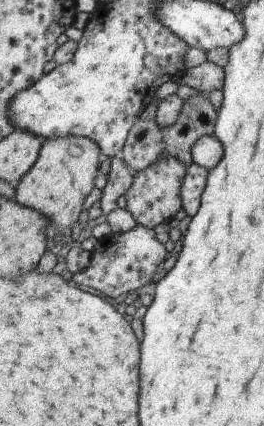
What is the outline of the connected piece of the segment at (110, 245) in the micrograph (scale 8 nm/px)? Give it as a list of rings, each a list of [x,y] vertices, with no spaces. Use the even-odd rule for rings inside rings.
[[[135,224],[132,229],[112,236],[108,234],[97,240],[88,253],[88,265],[74,273],[72,282],[82,287],[100,291],[104,296],[116,298],[122,293],[129,293],[151,281],[156,268],[166,259],[167,252],[156,240],[152,228]]]

